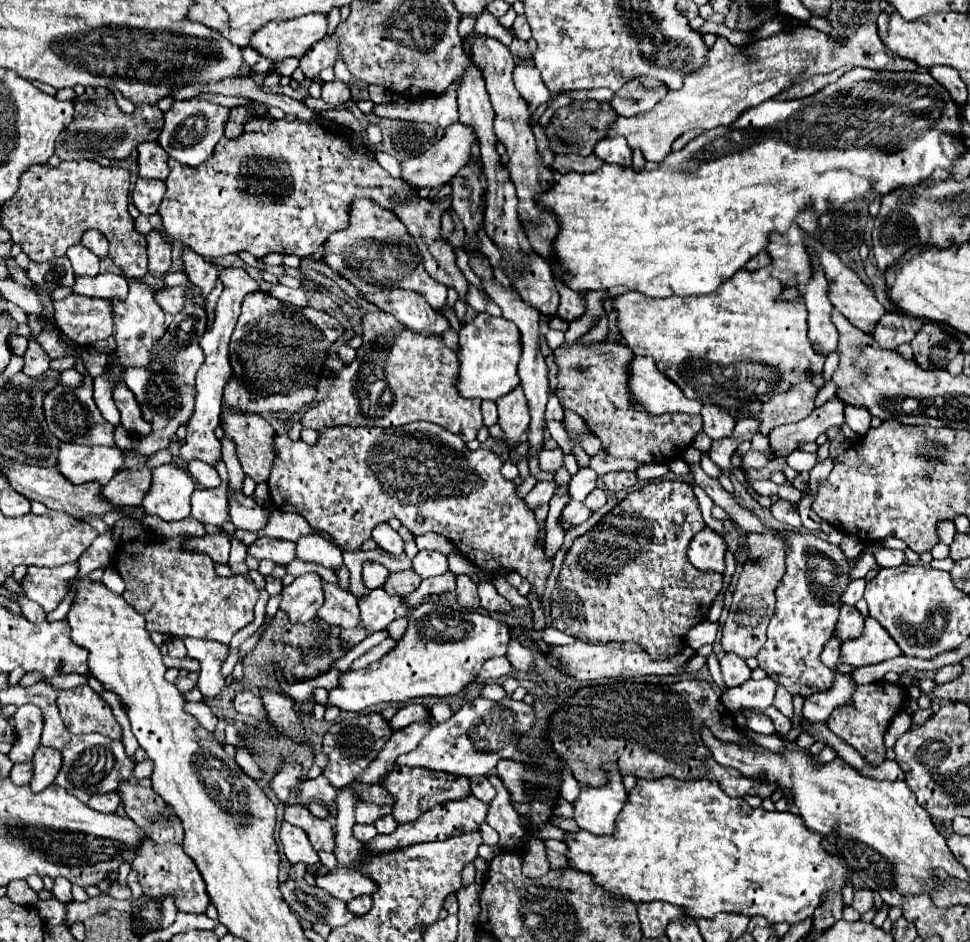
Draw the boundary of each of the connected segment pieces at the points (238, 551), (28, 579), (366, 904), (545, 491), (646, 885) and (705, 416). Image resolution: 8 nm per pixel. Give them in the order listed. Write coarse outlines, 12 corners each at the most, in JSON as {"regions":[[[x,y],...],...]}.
{"regions":[[[232,540],[228,566],[234,574],[248,574],[244,542]],[[78,564],[30,566],[20,582],[24,594],[46,614],[68,594]],[[358,896],[348,910],[358,916],[372,908],[372,896]],[[538,482],[524,498],[530,510],[550,502],[554,488],[552,482]],[[638,780],[568,832],[618,900],[796,924],[852,868],[838,830],[714,780]],[[716,406],[702,408],[704,432],[712,440],[732,434],[736,418]]]}

